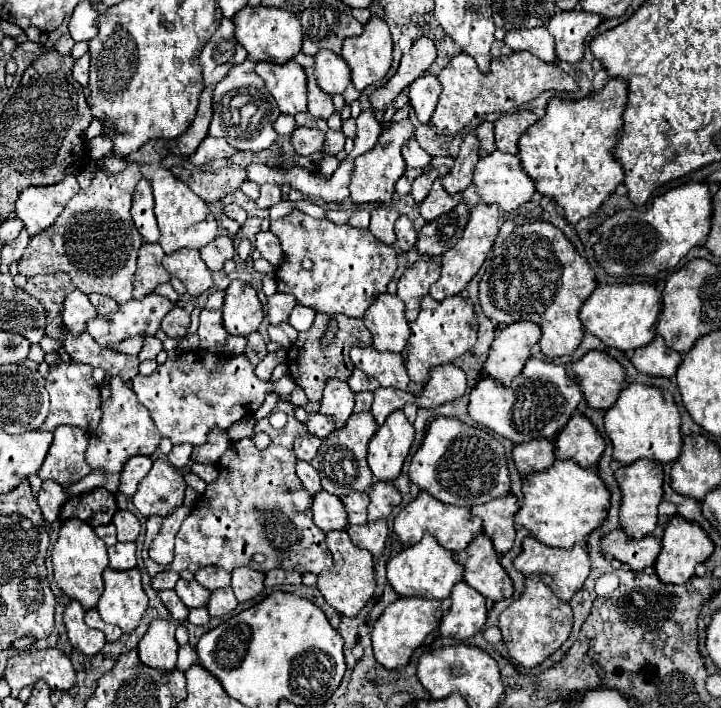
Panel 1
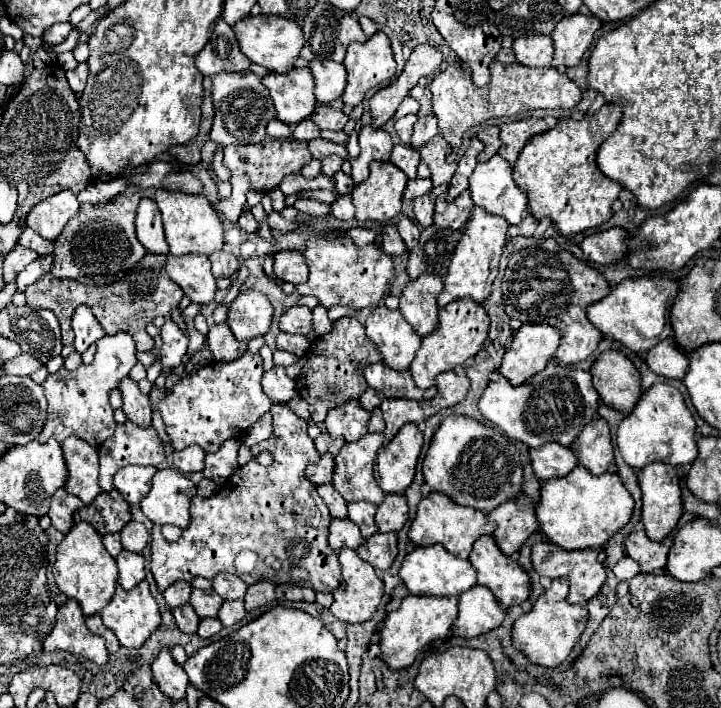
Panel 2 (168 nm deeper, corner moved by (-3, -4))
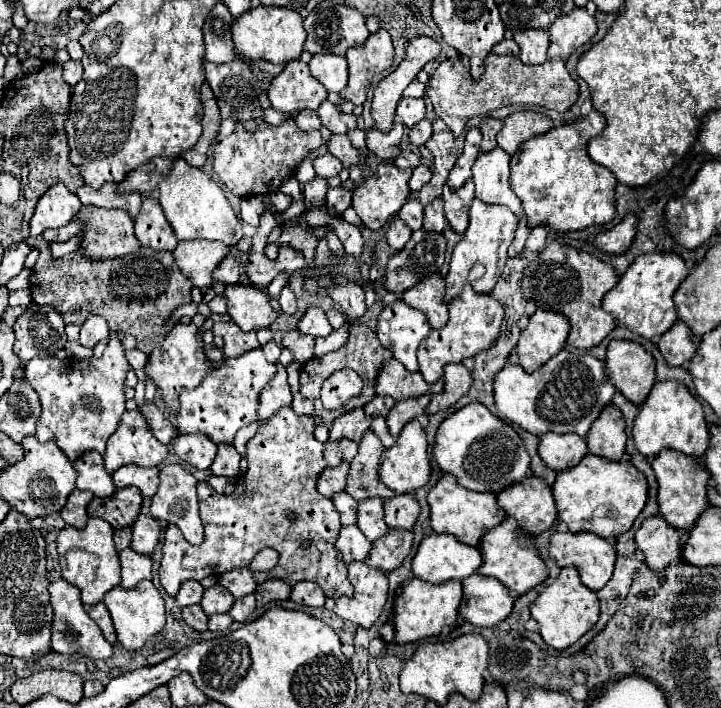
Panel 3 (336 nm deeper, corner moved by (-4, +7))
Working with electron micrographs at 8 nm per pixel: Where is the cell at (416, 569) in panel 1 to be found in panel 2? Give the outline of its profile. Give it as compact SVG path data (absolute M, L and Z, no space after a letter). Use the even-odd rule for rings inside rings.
M431 545L431 547L415 547L403 561L399 569L399 577L413 595L431 595L431 597L457 597L461 591L473 587L475 569L467 559L457 559L445 547Z

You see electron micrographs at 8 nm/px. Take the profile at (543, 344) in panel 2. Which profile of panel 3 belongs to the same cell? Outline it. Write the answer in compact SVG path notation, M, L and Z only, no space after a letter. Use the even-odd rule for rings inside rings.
M536 310L536 314L530 316L528 326L522 330L516 346L520 366L526 372L538 370L566 346L568 334L570 322L562 314Z

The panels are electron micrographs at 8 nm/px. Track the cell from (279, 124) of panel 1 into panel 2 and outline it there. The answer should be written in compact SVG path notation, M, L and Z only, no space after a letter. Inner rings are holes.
M273 119L267 125L267 133L275 139L283 139L283 137L291 137L291 127L287 123L281 123L279 119Z

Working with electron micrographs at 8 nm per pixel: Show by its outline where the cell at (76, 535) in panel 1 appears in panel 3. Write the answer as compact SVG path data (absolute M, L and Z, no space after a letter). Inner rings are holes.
M90 518L84 530L66 526L64 530L60 530L60 534L56 538L58 554L64 560L62 578L80 588L82 602L86 606L102 602L104 594L120 584L120 560L118 560L116 548L114 548L112 534L114 534L114 528L110 524L106 524L100 518Z

